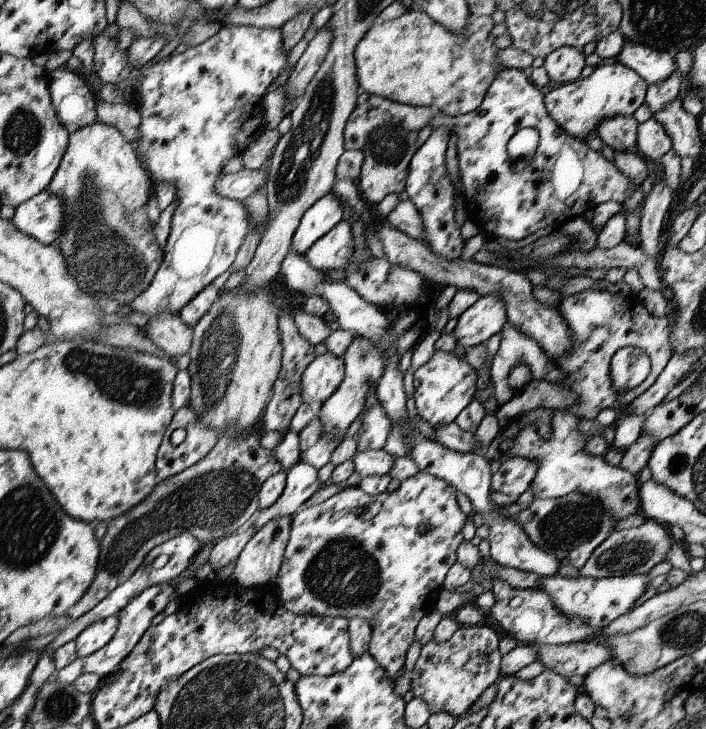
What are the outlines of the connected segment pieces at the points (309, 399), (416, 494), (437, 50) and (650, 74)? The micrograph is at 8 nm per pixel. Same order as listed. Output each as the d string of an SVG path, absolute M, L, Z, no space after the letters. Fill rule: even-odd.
M322 354L302 372L301 400L318 413L321 405L336 392L344 380L345 362L334 354Z
M418 471L416 475L401 482L401 486L394 490L394 492L386 490L380 496L370 496L359 485L356 485L355 487L348 487L342 490L318 505L310 506L309 508L306 506L302 510L300 509L292 516L290 538L284 551L284 560L282 561L276 582L278 590L280 590L279 597L282 604L288 609L288 612L297 615L329 616L330 618L342 617L346 618L346 620L352 620L352 618L368 620L370 630L372 631L371 641L369 642L370 656L376 660L376 664L380 664L380 668L384 668L384 672L396 684L396 678L398 678L398 674L400 674L400 670L404 666L407 651L415 640L416 627L420 620L424 618L424 615L430 614L435 610L434 606L436 606L438 594L443 589L446 574L452 568L452 564L457 562L456 550L458 550L458 546L464 540L462 528L464 528L464 524L468 519L468 515L458 504L458 495L456 488L445 480L430 473ZM422 524L426 528L430 526L424 534L418 530Z
M417 8L407 10L400 18L394 20L378 19L366 32L366 36L356 44L354 50L359 86L367 93L400 104L415 107L432 106L442 110L444 117L448 119L474 112L482 104L498 68L502 68L498 58L499 49L494 44L497 37L491 34L493 28L491 16L470 14L468 26L464 28L464 32L460 32L460 36L456 36L456 32L450 32L426 12Z
M625 40L622 52L617 56L617 62L631 68L649 85L664 82L676 70L676 60L671 52L656 50Z

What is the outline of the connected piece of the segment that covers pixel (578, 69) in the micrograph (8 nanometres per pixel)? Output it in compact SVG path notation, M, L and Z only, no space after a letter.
M560 47L550 52L539 63L548 73L548 78L558 84L570 83L580 78L585 62L585 54L576 47Z

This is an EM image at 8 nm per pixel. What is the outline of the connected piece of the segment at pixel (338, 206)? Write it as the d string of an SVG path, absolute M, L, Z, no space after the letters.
M330 191L324 198L320 198L310 206L291 240L291 248L294 248L300 256L305 256L309 247L320 240L321 236L328 234L336 224L342 220L344 210L338 194Z

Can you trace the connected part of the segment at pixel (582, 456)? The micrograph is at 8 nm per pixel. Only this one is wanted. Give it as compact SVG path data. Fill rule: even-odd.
M556 409L552 418L550 418L551 437L544 439L538 434L534 424L524 426L514 438L510 446L510 456L522 456L530 458L538 464L536 476L530 484L530 490L534 492L536 498L556 498L579 492L584 496L594 496L606 512L618 522L624 520L630 515L640 514L640 482L633 474L619 466L610 466L603 455L590 456L584 452L586 448L586 437L580 430L581 418L572 412L566 412L564 409Z

